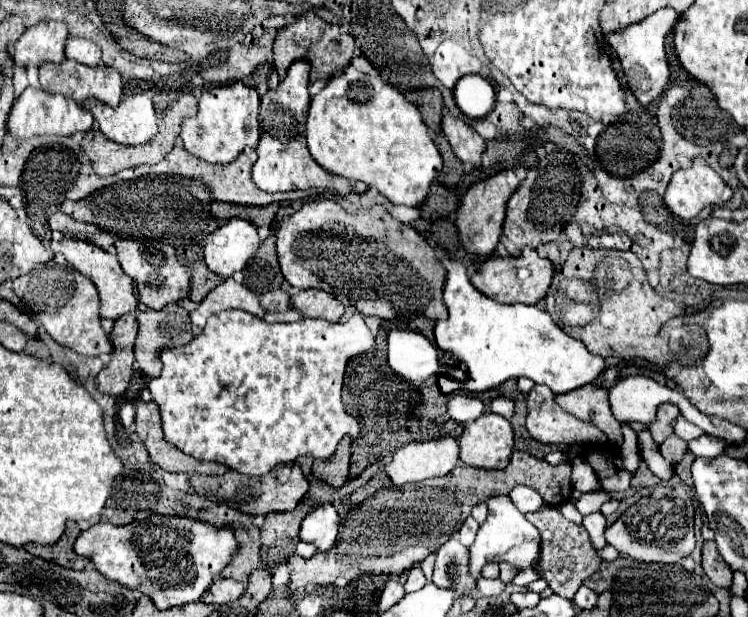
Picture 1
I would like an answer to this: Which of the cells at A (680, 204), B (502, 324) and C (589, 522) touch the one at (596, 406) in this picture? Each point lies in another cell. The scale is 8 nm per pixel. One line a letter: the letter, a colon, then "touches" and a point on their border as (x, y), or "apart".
A: apart
B: touches (575, 389)
C: apart

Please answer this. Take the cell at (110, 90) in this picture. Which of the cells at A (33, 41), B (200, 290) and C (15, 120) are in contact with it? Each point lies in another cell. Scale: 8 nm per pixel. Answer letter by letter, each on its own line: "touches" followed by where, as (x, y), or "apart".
A: touches (51, 61)
B: apart
C: touches (61, 94)

